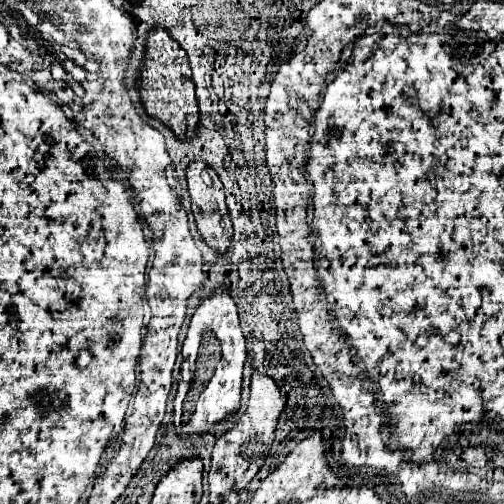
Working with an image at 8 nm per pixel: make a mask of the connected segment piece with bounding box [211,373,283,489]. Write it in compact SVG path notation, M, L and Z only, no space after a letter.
M253 373L247 409L237 421L233 421L231 429L227 429L223 435L217 437L211 457L211 465L221 465L219 469L231 477L235 489L245 489L249 481L257 475L261 465L265 463L265 457L269 455L271 443L275 439L275 425L281 415L281 409L283 409L283 399L279 395L277 383L267 375Z

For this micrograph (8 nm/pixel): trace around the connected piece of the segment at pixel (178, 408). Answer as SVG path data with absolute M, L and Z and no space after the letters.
M219 287L215 293L201 299L189 321L181 353L183 365L173 413L175 431L177 435L205 433L213 427L213 423L237 411L241 399L243 363L247 353L245 337L239 325L237 305L229 289Z

